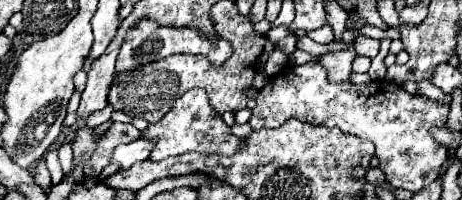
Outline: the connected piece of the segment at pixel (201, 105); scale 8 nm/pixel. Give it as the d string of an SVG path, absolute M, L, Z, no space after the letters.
M190 89L180 99L176 99L174 107L158 121L150 123L142 133L142 139L156 141L156 147L150 153L150 161L162 161L166 157L184 155L190 151L196 153L220 153L220 155L234 155L242 147L246 147L246 139L236 137L230 127L222 121L216 109L210 105L208 93L204 89Z

